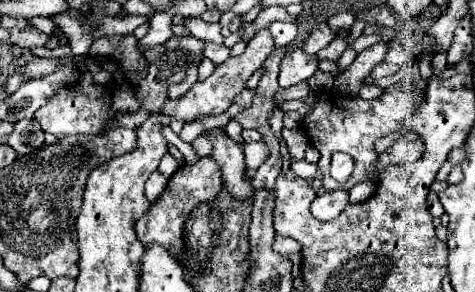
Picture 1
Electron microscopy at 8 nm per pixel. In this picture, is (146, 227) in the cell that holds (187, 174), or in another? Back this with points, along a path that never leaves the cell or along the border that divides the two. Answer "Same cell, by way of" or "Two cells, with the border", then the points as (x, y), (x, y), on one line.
Same cell, by way of (166, 206)

